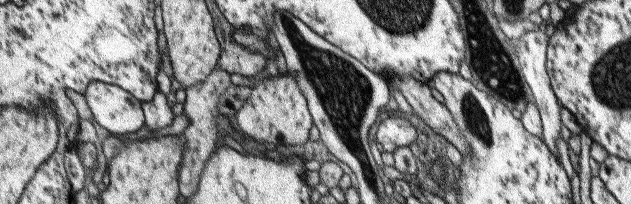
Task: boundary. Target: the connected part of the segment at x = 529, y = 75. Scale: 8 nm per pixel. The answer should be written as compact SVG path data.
M543 29L534 30L531 32L525 32L519 39L515 39L513 42L516 47L516 54L518 55L519 61L522 65L522 73L524 80L530 85L534 103L540 111L540 118L542 121L542 138L546 144L549 144L550 150L555 155L559 155L557 152L557 139L561 136L561 127L563 122L561 121L562 105L559 104L559 100L553 91L548 71L546 70L546 59L547 59L547 48L548 48L548 37L542 37L544 34Z

